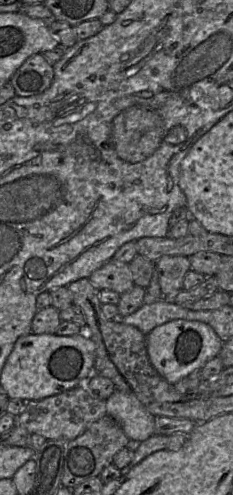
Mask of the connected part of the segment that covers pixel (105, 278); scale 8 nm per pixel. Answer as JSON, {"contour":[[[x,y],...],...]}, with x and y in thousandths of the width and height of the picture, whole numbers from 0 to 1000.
{"contour":[[[481,523],[395,549],[378,564],[421,586],[476,586],[515,596],[579,576],[554,533]]]}

